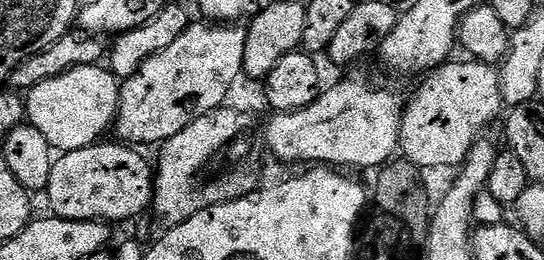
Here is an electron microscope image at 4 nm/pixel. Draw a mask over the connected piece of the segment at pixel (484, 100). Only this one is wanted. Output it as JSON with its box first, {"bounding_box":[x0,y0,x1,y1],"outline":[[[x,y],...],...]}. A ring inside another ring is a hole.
{"bounding_box":[399,58,505,169],"outline":[[[463,58],[457,64],[445,62],[423,77],[420,89],[407,101],[400,127],[399,151],[417,168],[454,166],[459,169],[470,154],[484,127],[499,114],[505,102],[499,71],[480,60]]]}

